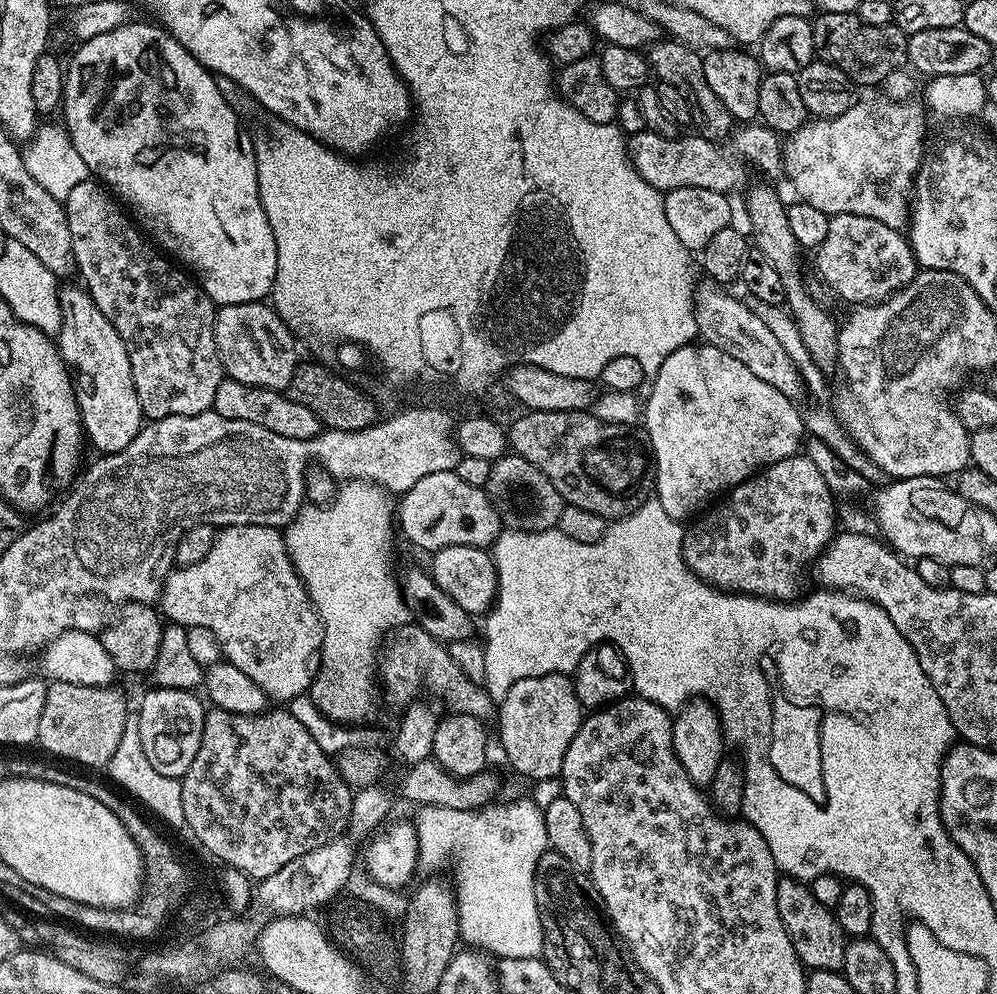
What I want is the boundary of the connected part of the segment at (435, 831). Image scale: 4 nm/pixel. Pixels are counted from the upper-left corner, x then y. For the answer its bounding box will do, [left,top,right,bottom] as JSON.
[414,800,549,958]

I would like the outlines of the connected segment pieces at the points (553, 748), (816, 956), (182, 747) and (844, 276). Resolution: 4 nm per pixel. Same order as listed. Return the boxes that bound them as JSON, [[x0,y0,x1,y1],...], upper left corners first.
[[498,672,582,781],[776,879,848,972],[137,686,205,778],[814,214,918,306]]

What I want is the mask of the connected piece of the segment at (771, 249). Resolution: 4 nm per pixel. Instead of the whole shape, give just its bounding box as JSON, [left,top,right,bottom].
[744,183,838,374]

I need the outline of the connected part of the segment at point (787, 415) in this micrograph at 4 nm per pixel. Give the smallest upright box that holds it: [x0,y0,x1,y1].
[642,342,806,522]

